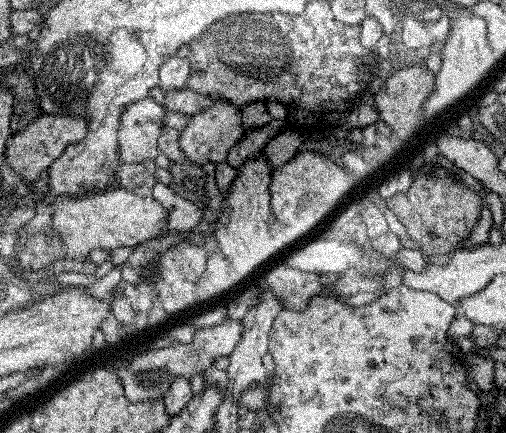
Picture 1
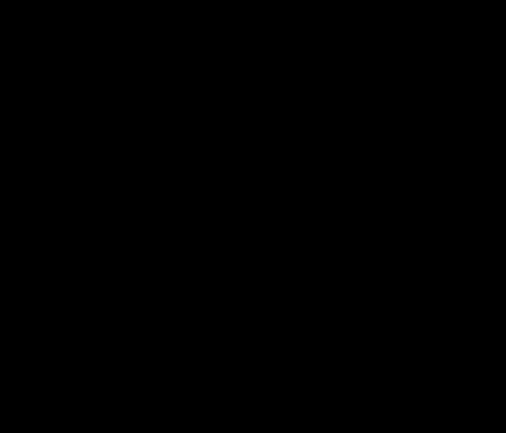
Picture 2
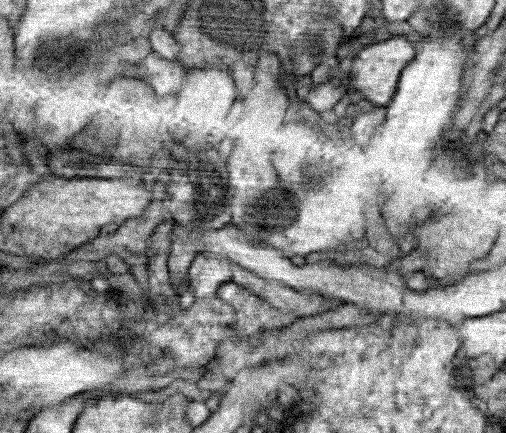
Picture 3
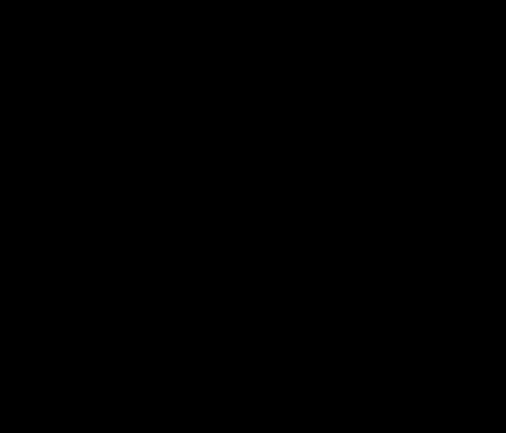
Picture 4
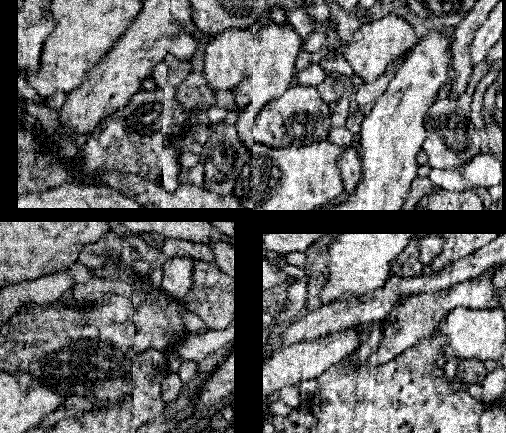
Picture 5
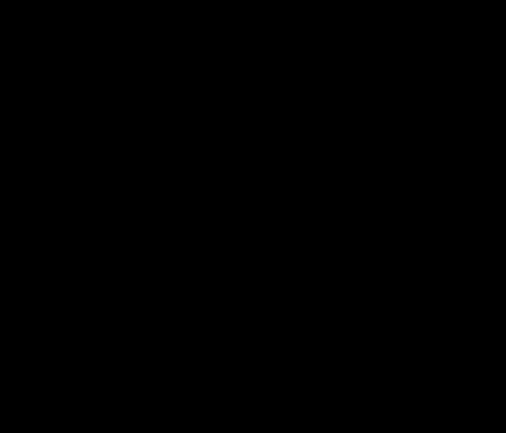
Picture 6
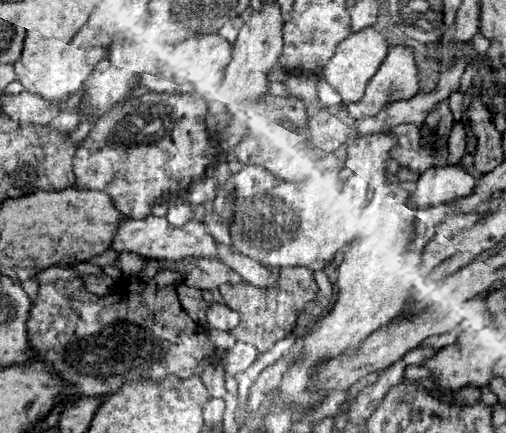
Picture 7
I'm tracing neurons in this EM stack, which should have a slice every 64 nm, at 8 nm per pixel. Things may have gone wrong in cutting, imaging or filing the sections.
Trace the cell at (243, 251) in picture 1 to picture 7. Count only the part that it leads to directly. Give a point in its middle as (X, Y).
(259, 45)

